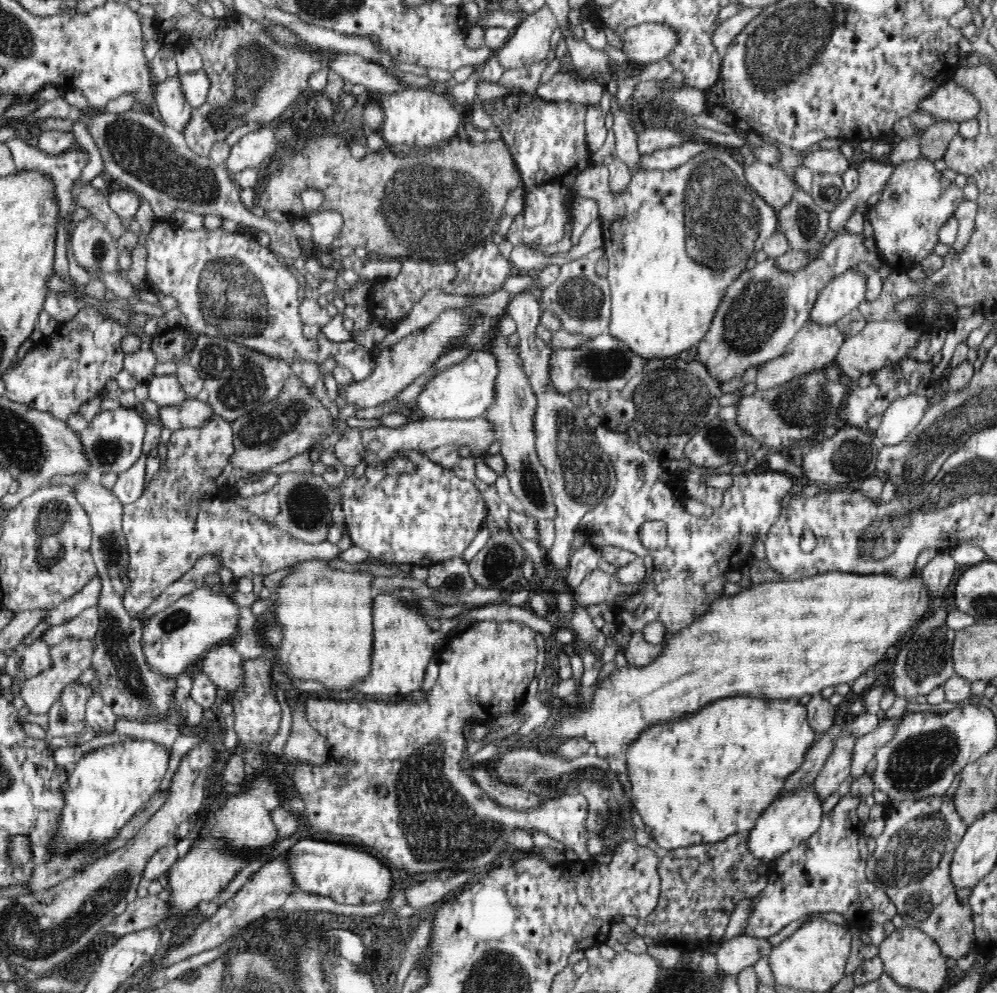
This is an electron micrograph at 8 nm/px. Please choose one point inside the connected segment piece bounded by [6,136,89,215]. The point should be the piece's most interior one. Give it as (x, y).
(63, 169)

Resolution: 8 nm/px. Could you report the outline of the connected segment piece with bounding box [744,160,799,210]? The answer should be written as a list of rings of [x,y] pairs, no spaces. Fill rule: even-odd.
[[[759,160],[744,168],[744,180],[748,181],[761,200],[777,210],[784,208],[794,197],[796,188],[799,188],[786,171]]]

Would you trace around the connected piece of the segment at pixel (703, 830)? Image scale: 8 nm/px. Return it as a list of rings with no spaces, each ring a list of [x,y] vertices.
[[[736,696],[736,698],[724,698],[718,702],[708,704],[704,709],[696,710],[692,716],[682,718],[682,720],[674,720],[674,722],[658,722],[648,726],[644,732],[640,732],[638,739],[634,740],[628,746],[625,752],[628,770],[628,782],[631,782],[631,804],[640,814],[651,838],[656,840],[656,844],[660,848],[666,850],[674,850],[676,848],[684,848],[686,846],[694,846],[694,844],[714,844],[714,842],[722,842],[732,834],[743,834],[752,830],[756,826],[756,820],[760,818],[760,814],[776,801],[778,792],[784,788],[786,778],[798,770],[798,766],[802,766],[804,756],[808,752],[808,746],[812,746],[814,738],[819,734],[814,732],[807,720],[807,710],[805,706],[800,704],[798,699],[788,701],[774,701],[768,699],[746,698],[746,696]]]

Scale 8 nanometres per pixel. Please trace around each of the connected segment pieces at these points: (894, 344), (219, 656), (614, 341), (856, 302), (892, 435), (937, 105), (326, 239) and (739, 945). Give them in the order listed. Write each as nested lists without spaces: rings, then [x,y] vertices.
[[[884,320],[867,322],[864,328],[854,336],[846,337],[840,345],[834,362],[841,373],[850,380],[857,380],[860,376],[868,375],[872,371],[885,366],[892,366],[894,362],[909,356],[909,350],[917,343],[919,332],[900,320]]]
[[[230,645],[214,646],[206,651],[197,663],[200,672],[206,674],[218,687],[234,696],[243,683],[244,658]]]
[[[602,333],[590,339],[585,345],[582,344],[580,348],[555,349],[550,354],[550,379],[558,392],[568,396],[575,388],[583,388],[587,392],[596,389],[622,391],[633,376],[642,372],[642,368],[648,364],[648,361],[642,355],[632,351],[620,339]]]
[[[856,268],[835,276],[820,291],[810,319],[820,325],[834,325],[840,319],[847,319],[866,300],[866,276]]]
[[[911,394],[894,400],[884,411],[880,427],[873,433],[879,447],[893,446],[905,438],[920,424],[932,401],[926,395]]]
[[[955,81],[946,82],[930,96],[920,100],[919,108],[928,110],[937,121],[964,122],[977,118],[980,110],[979,102],[966,89],[957,87]]]
[[[331,208],[311,212],[305,219],[311,227],[313,242],[329,250],[333,240],[340,234],[344,224],[343,216]]]
[[[736,936],[717,950],[718,969],[724,971],[726,976],[738,976],[746,968],[753,968],[761,957],[769,957],[772,949],[769,938]]]

